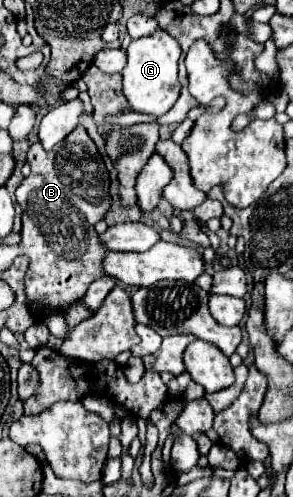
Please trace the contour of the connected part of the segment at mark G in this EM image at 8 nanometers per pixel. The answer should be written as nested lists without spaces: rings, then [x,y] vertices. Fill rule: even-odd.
[[[156,30],[150,36],[130,42],[130,46],[126,48],[128,62],[120,74],[122,74],[122,94],[132,112],[162,116],[174,106],[180,94],[180,82],[178,82],[180,54],[182,54],[180,44],[164,30]]]

